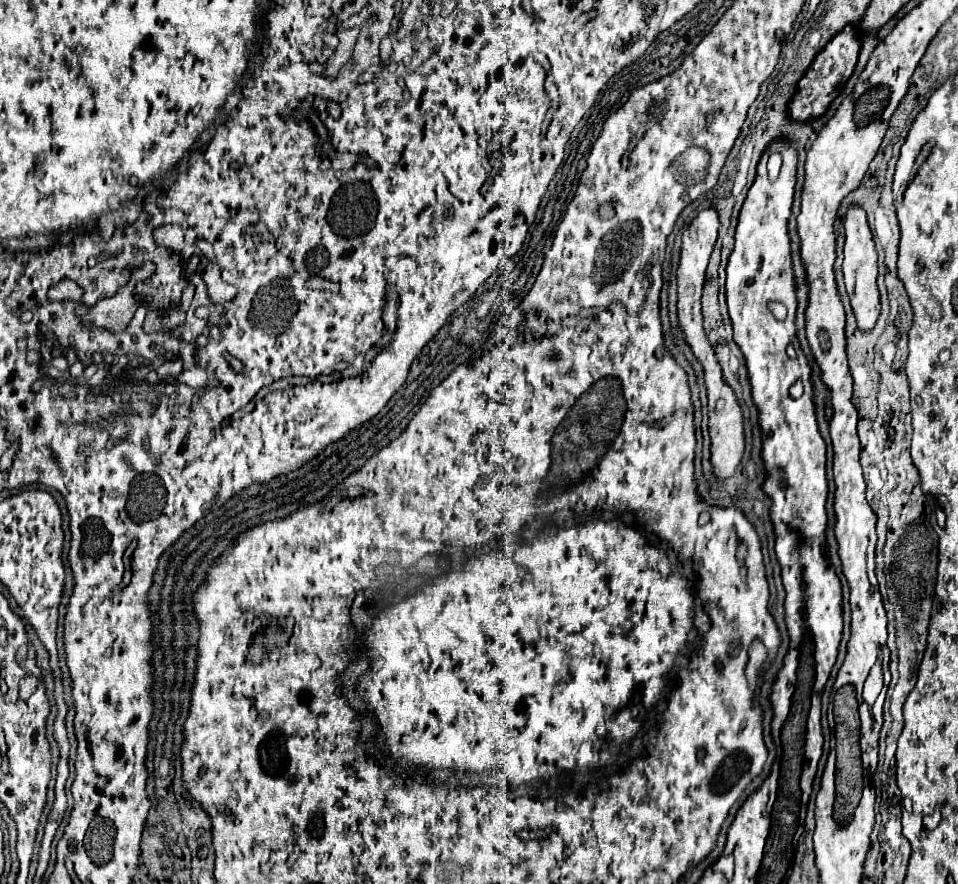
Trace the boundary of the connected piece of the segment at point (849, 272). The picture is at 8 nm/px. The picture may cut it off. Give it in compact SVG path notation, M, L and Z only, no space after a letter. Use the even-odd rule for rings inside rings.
M849 205L845 219L845 247L843 247L843 275L845 275L845 287L847 295L851 299L853 313L857 317L857 323L863 331L873 329L877 317L879 317L879 291L877 291L877 253L873 247L873 235L865 219L865 211L859 205Z

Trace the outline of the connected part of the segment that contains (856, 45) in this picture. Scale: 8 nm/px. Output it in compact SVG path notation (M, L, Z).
M847 25L841 33L837 33L825 45L825 49L815 57L815 61L811 63L811 67L807 69L807 73L797 83L797 93L791 99L791 103L789 103L789 115L791 115L791 119L805 121L805 119L823 115L827 111L829 103L841 93L841 89L845 87L847 79L851 77L851 73L853 73L853 69L857 65L859 51L861 51L861 33L859 33L857 25Z

